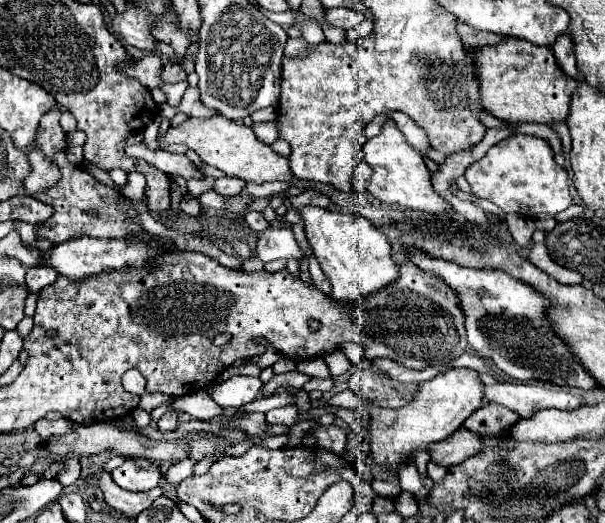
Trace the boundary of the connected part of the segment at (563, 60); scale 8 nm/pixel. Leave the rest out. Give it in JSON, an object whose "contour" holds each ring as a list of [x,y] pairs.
{"contour":[[[562,34],[562,38],[558,38],[558,40],[554,42],[552,50],[554,50],[554,56],[556,56],[560,68],[562,68],[568,76],[578,78],[580,72],[578,72],[578,68],[576,68],[576,58],[574,58],[574,50],[572,50],[572,46],[574,46],[572,38],[570,38],[568,34]]]}

